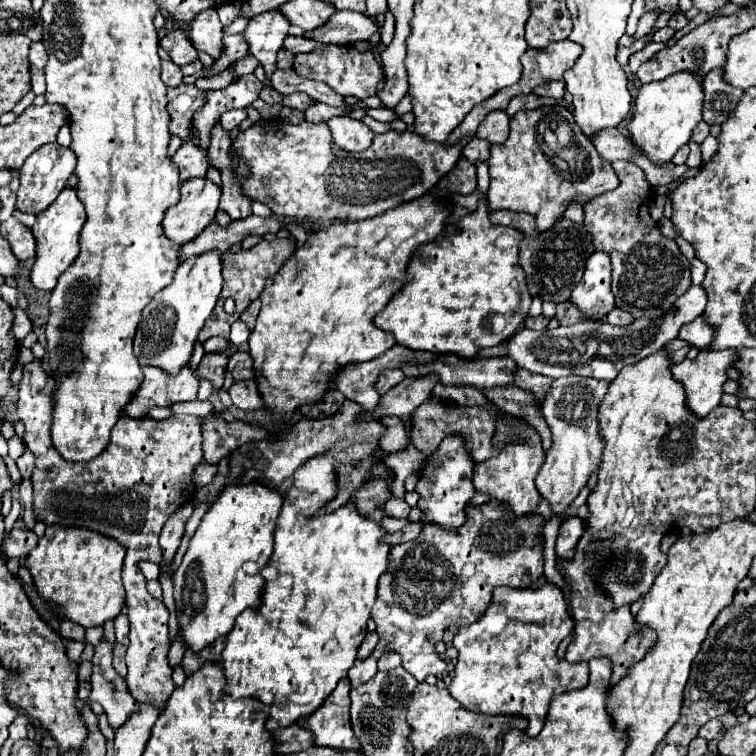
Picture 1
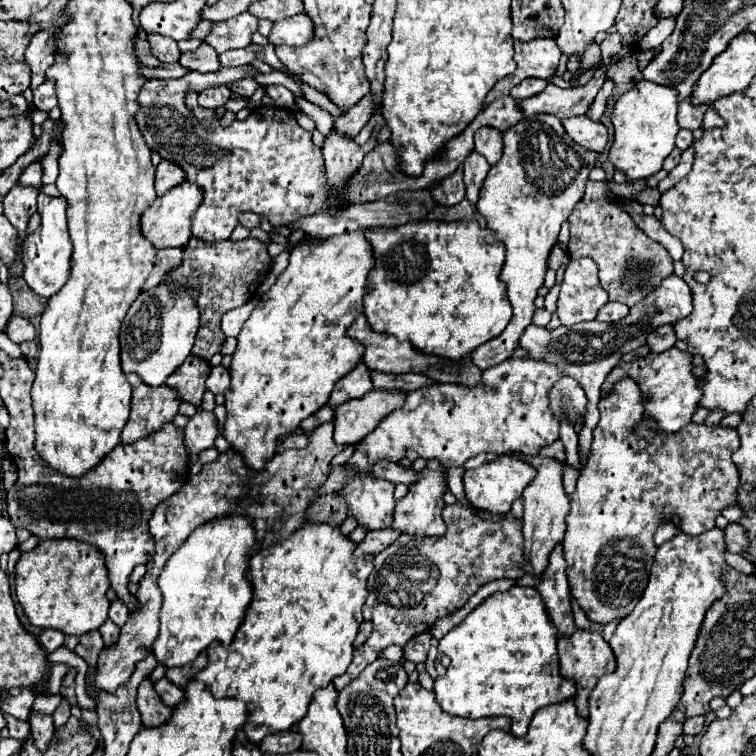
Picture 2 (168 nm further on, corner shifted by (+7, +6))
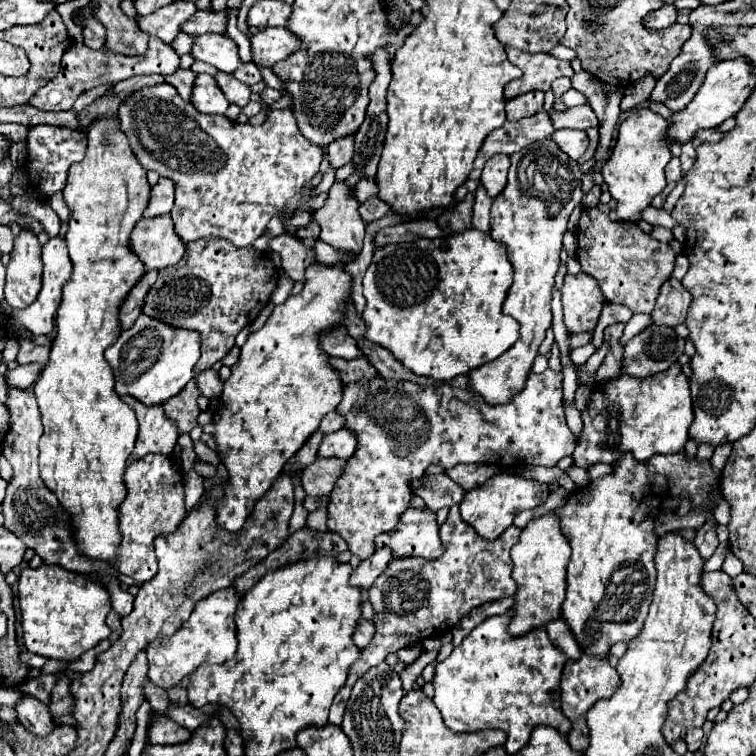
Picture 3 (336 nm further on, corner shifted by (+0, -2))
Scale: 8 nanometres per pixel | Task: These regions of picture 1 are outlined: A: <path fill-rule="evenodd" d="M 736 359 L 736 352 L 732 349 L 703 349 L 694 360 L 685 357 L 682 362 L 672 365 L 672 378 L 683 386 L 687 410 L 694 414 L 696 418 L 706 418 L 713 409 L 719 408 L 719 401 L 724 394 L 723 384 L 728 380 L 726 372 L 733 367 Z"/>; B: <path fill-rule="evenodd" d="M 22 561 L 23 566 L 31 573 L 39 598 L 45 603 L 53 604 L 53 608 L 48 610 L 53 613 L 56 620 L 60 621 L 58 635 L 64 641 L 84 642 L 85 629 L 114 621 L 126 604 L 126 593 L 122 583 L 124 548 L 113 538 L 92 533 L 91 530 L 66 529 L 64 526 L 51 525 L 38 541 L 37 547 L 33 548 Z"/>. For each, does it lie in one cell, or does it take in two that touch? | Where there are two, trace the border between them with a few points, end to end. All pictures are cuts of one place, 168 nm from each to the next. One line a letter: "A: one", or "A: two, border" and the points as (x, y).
A: one
B: two, border (60, 621), (73, 621), (84, 629)

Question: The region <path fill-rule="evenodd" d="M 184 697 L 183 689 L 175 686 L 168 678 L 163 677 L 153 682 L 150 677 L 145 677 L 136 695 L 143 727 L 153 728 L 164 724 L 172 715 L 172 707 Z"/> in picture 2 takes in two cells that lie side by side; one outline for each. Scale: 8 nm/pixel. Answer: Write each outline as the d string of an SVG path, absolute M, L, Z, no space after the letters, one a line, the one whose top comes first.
M145 677L138 686L136 695L137 708L141 714L143 727L153 728L164 724L172 715L172 708L166 706L160 695L153 688L153 680Z
M163 677L153 683L153 688L156 689L157 695L160 695L162 702L169 706L169 708L175 707L180 701L183 700L183 689L175 686L174 682Z

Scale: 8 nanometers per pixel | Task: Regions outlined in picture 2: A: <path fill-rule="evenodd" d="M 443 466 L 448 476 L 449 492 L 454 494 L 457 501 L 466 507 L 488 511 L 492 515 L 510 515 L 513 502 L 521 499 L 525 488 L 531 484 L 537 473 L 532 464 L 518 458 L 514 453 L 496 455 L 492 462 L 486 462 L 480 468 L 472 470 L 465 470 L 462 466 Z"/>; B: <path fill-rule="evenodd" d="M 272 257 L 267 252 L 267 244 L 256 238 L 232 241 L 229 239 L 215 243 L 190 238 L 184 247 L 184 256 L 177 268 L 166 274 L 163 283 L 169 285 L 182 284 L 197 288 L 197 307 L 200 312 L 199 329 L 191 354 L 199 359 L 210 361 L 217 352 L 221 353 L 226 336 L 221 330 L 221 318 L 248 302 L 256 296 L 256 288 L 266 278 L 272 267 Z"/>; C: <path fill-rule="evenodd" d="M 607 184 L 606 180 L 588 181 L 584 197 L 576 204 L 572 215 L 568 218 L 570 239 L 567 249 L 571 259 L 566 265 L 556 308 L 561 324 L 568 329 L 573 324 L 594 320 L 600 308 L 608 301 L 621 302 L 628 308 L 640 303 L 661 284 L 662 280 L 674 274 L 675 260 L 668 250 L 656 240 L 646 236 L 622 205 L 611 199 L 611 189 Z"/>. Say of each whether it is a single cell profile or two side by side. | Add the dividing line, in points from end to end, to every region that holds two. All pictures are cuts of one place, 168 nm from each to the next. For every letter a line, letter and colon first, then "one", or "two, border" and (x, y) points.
A: two, border (466, 470), (462, 475), (463, 491), (471, 506)
B: one
C: two, border (571, 259), (587, 255), (595, 262), (599, 284), (609, 300)

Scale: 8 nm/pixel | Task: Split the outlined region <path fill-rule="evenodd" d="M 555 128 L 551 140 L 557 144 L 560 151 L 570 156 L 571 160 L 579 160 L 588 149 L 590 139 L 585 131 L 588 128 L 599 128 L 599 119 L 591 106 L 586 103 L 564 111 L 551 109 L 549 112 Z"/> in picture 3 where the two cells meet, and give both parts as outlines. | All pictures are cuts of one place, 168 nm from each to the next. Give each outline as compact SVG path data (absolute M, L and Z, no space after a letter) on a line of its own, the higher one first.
M588 103L574 108L567 107L564 111L551 109L549 115L556 130L568 128L586 131L588 128L598 129L600 126L599 119Z
M562 128L551 134L551 140L557 144L560 151L565 152L565 155L570 156L571 160L579 160L584 152L588 149L590 139L583 130L574 130Z

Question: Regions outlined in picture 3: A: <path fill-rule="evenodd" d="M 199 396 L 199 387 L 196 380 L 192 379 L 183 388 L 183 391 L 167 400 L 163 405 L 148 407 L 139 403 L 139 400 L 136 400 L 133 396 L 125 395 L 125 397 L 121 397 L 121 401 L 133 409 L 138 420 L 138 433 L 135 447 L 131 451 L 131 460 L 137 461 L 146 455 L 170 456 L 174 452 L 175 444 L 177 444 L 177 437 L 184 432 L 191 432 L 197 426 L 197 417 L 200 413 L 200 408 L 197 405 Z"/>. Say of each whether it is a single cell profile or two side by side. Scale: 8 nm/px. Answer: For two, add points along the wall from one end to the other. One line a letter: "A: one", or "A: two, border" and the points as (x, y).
A: two, border (162, 405), (164, 414), (174, 423), (180, 433)

